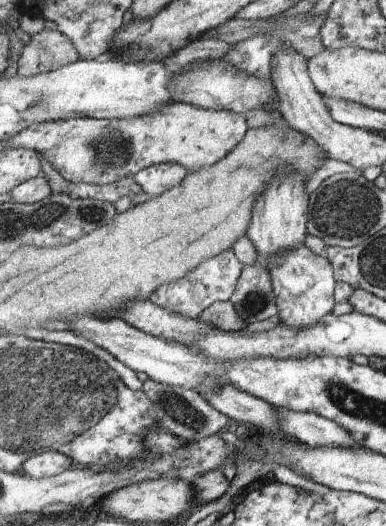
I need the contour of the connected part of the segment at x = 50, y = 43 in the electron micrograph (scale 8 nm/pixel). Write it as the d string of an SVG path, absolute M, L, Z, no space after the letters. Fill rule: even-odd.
M43 29L23 47L18 60L20 76L36 76L81 59L76 44L60 31Z

